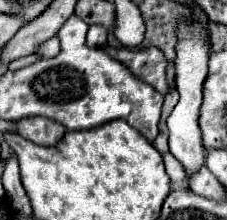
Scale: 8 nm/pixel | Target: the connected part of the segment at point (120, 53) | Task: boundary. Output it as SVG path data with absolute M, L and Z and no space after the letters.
M106 46L104 50L110 56L114 56L114 60L122 62L132 74L136 74L136 78L148 82L160 94L168 94L170 90L170 84L166 78L168 60L164 58L162 50L158 48L136 50L136 48L112 48L112 46Z

